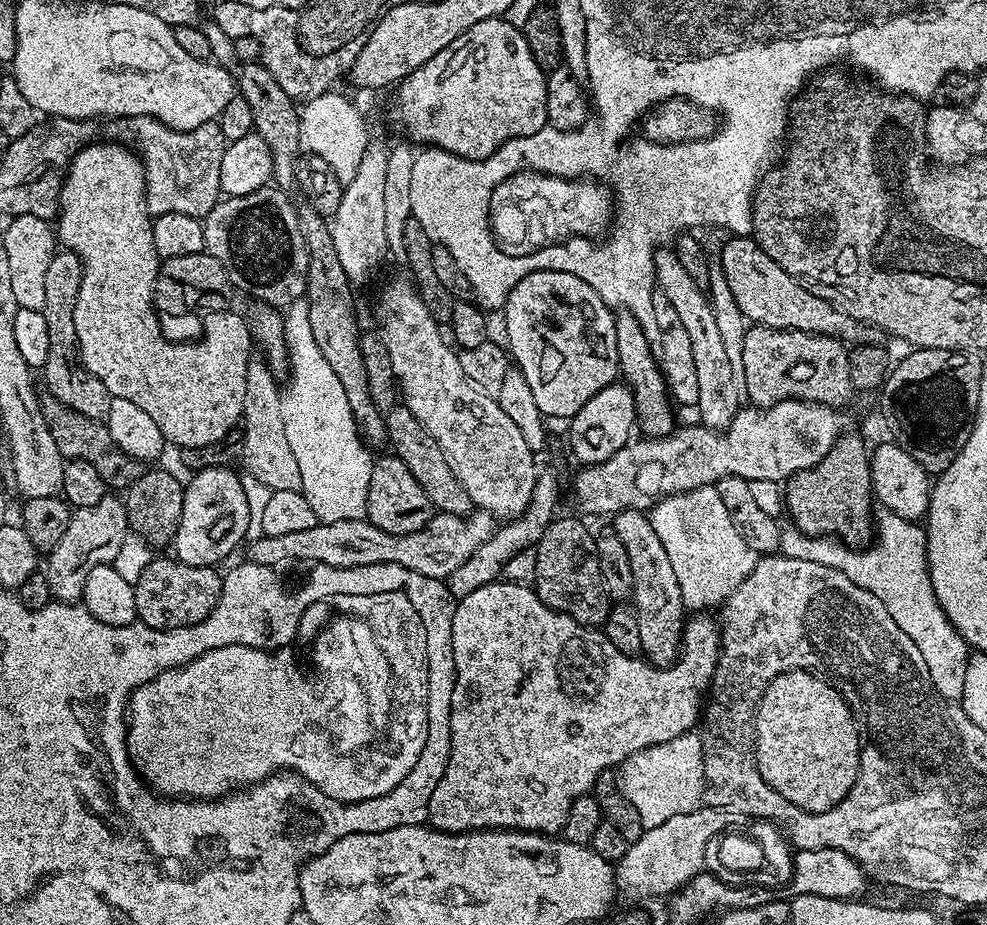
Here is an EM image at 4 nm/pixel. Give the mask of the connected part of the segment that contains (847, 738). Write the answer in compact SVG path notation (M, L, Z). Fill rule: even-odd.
M800 669L784 672L770 682L756 711L755 732L754 754L759 774L768 786L799 809L808 813L824 813L836 806L856 784L860 773L856 757L860 751L856 748L856 736L848 712L819 675Z

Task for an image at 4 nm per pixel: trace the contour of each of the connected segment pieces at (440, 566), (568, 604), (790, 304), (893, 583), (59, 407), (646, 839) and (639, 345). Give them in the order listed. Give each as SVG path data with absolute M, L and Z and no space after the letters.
M473 510L466 516L455 516L445 512L436 512L422 530L414 534L386 534L378 530L368 519L347 520L346 522L317 522L310 530L301 530L295 534L278 534L277 536L257 535L252 545L247 545L247 556L251 563L261 564L267 568L281 566L287 560L312 560L313 565L329 564L335 568L350 566L368 566L394 562L408 570L414 570L431 580L447 581L454 570L466 562L482 542L491 538L498 527L497 517L489 512Z
M561 515L546 526L542 538L534 546L538 563L534 565L534 587L538 598L555 612L564 612L579 624L603 625L608 617L610 601L602 586L593 533L580 520Z
M733 235L725 242L718 261L734 294L734 301L753 325L787 332L810 332L814 336L835 336L838 340L862 344L871 344L877 339L875 327L865 326L826 302L826 298L818 298L806 285L786 274L786 270L782 270L782 266L778 266L778 262L774 262L755 239Z
M890 511L879 517L878 524L884 529L877 531L874 543L868 547L868 556L874 563L880 564L880 576L871 576L864 572L858 576L859 583L878 598L890 610L890 618L902 630L902 634L910 634L910 642L918 646L922 658L926 661L926 670L930 672L930 682L934 690L949 702L958 702L962 698L962 689L966 683L966 666L970 649L958 634L958 630L946 618L938 598L934 594L932 579L928 573L928 533L923 523L898 518L898 514Z
M50 395L42 400L42 414L46 418L46 426L50 426L50 434L54 434L54 446L64 455L65 461L81 460L90 462L98 474L102 474L104 483L112 490L127 490L139 476L146 471L145 465L126 454L114 442L107 423L86 418L86 414L78 414L78 410L70 410L62 402L58 402Z
M701 806L690 810L690 814L674 814L674 818L662 822L662 826L644 829L642 838L629 844L624 857L615 861L614 875L617 889L621 893L624 891L626 895L633 896L636 902L640 902L643 896L671 897L673 892L680 891L683 884L688 884L698 873L705 871L703 855L705 840L720 828L722 821L717 815L717 808Z
M621 311L616 316L616 341L618 342L619 375L632 391L633 406L636 407L636 424L645 437L670 436L678 422L672 417L674 401L668 389L668 382L661 371L657 353L650 346L640 323L629 312Z

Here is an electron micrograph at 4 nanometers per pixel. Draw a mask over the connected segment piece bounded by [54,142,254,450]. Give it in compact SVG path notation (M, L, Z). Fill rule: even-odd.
M89 142L72 157L69 162L67 169L64 173L64 178L60 186L60 202L58 205L58 219L54 224L54 231L56 234L57 241L67 251L73 252L74 255L79 258L80 263L84 265L84 273L82 274L82 280L80 282L80 289L76 295L76 305L74 306L74 330L76 331L76 343L78 345L78 359L83 364L85 370L90 374L94 374L94 378L98 378L98 382L102 382L102 386L106 386L106 390L111 396L117 396L118 398L126 398L126 402L134 402L134 406L139 406L142 410L146 410L146 414L150 414L150 418L154 418L154 423L158 426L158 430L162 430L165 441L169 445L177 444L180 450L186 448L201 448L202 446L210 446L210 442L218 442L222 438L226 438L226 434L233 431L241 423L244 414L244 403L246 402L246 370L248 369L249 360L253 359L254 356L254 341L252 339L252 332L248 328L248 321L243 315L240 316L236 313L236 310L229 310L226 312L210 312L203 317L202 320L202 331L198 338L193 339L191 342L173 342L166 335L165 329L160 326L160 318L157 309L152 309L154 305L154 289L156 287L156 275L160 269L162 263L162 257L158 254L158 250L154 250L154 230L152 229L153 217L148 211L148 191L146 190L146 178L144 177L144 163L140 161L140 157L132 151L131 148L125 146L120 142Z

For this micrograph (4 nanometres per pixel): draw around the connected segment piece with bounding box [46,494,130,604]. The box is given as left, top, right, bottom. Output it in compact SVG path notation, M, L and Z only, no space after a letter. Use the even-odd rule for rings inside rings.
M109 494L94 506L75 509L66 526L66 534L62 534L58 546L54 546L54 550L46 556L46 575L53 601L61 604L79 601L84 594L86 578L90 578L96 568L113 563L115 554L121 549L122 540L129 531L128 515L119 495Z

